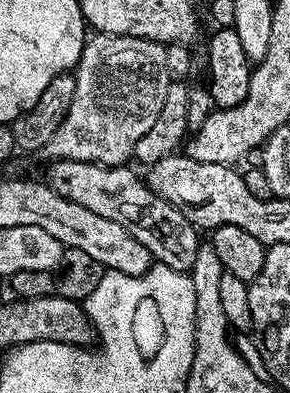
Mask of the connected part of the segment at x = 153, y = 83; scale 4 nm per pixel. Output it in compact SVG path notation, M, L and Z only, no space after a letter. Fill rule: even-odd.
M99 32L86 41L78 59L78 77L74 80L74 93L69 93L62 119L49 133L44 152L50 160L75 160L93 164L122 166L134 155L136 142L156 126L160 106L164 106L166 91L172 83L166 71L166 45L148 38L122 37Z

